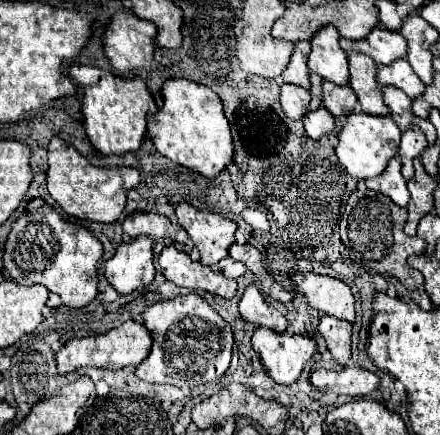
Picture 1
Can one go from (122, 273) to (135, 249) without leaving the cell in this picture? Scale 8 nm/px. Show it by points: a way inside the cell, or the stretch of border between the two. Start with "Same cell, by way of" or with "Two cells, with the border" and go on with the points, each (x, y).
Same cell, by way of (119, 269), (128, 265)

